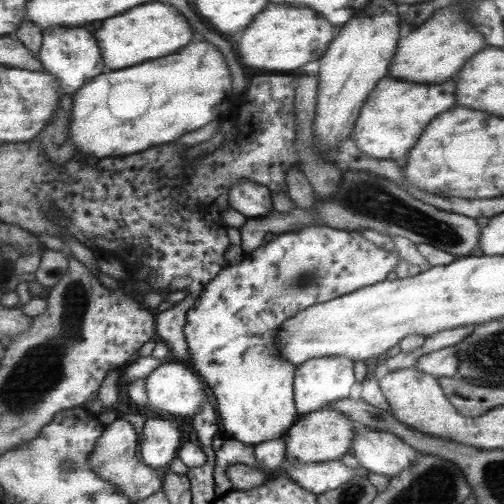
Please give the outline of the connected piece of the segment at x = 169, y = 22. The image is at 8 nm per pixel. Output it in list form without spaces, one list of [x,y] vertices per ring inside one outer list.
[[[150,2],[146,6],[138,6],[138,10],[128,10],[126,14],[106,20],[104,28],[98,32],[98,40],[102,42],[106,64],[112,70],[122,70],[178,52],[192,40],[192,30],[176,8],[162,2]]]

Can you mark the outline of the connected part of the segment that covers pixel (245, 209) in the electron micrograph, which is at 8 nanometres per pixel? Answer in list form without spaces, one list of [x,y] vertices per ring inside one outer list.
[[[240,179],[230,190],[229,202],[236,212],[248,219],[265,217],[274,211],[273,192],[269,187],[250,179]]]

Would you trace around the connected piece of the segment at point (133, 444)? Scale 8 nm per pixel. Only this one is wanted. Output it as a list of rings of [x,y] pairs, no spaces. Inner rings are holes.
[[[118,419],[106,428],[102,438],[97,442],[96,450],[90,454],[90,465],[93,469],[106,480],[118,485],[122,493],[130,497],[132,503],[144,500],[163,488],[159,472],[154,472],[154,468],[138,456],[139,442],[140,437],[130,424],[130,420]]]

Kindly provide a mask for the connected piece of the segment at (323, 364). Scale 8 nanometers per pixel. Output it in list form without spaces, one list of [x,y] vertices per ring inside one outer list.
[[[348,357],[315,358],[299,364],[296,370],[294,390],[296,391],[297,413],[305,416],[316,413],[317,410],[330,406],[330,402],[337,403],[348,398],[354,380],[354,364]]]

